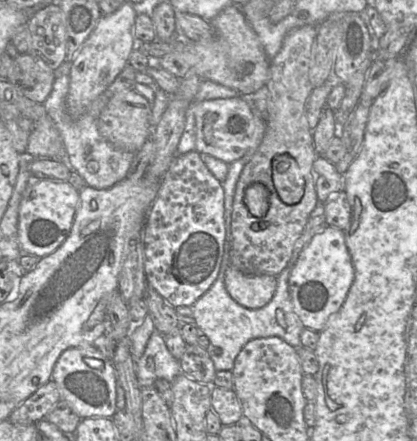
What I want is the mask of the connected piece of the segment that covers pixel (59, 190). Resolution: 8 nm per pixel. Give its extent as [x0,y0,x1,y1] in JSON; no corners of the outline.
[18,176,79,258]

